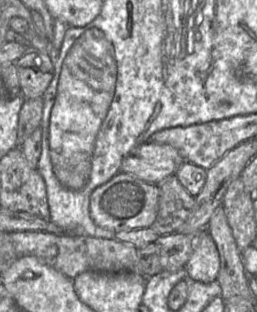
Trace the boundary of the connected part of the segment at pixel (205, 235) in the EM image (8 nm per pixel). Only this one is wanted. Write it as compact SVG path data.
M207 229L197 233L193 252L184 268L189 279L203 283L210 283L217 279L220 257L216 244Z

